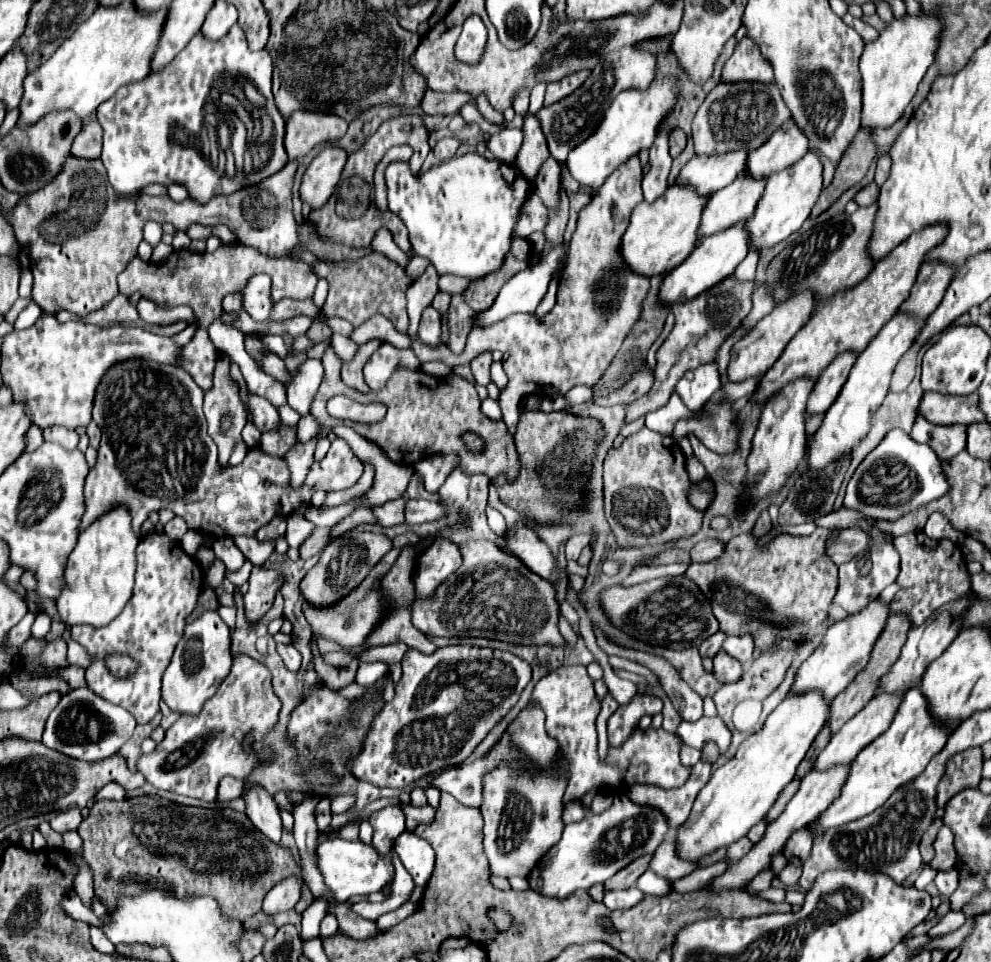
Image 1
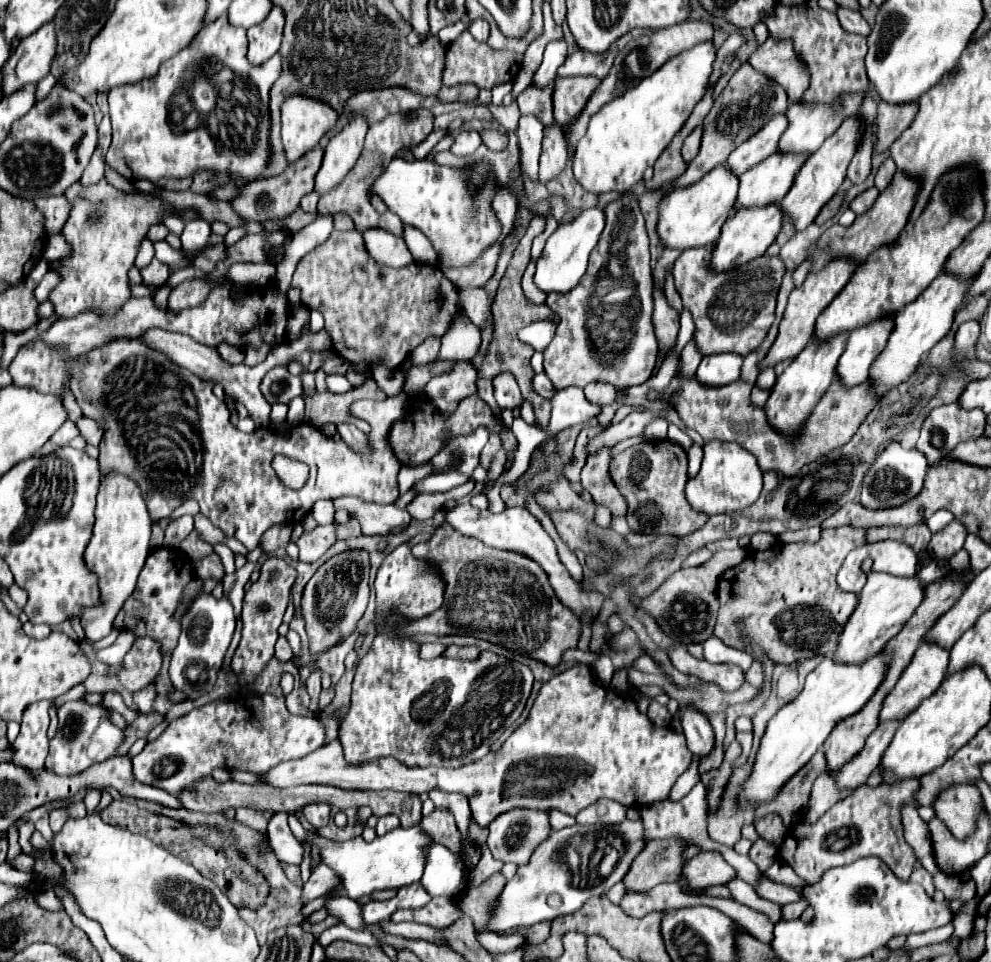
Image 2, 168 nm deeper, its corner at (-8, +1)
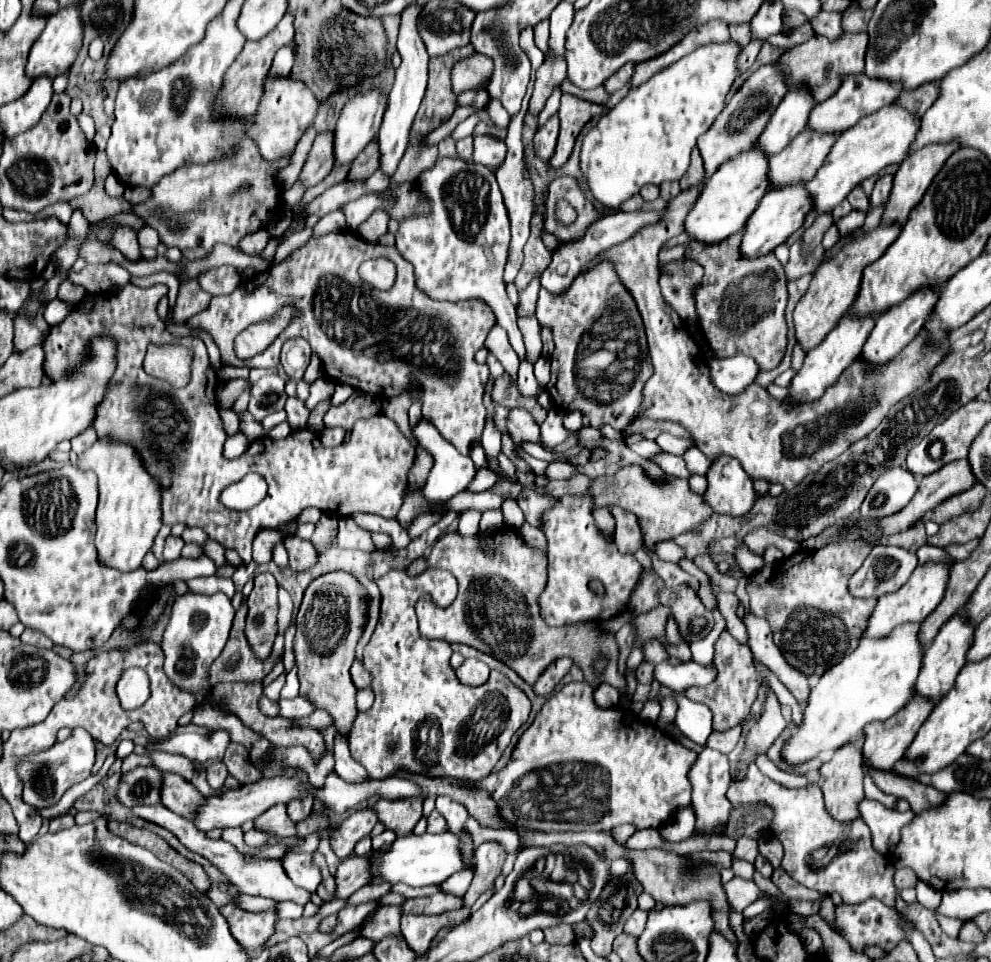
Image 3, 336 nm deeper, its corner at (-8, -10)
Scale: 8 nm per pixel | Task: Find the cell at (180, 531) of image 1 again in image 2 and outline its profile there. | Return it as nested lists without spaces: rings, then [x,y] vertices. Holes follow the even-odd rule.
[[[184,515],[176,521],[170,521],[170,525],[166,527],[166,537],[164,537],[164,547],[166,549],[176,549],[180,545],[180,541],[194,529],[194,519],[192,515]]]

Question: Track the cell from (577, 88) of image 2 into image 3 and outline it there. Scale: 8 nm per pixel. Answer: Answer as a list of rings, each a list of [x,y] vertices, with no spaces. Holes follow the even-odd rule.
[[[562,94],[562,102],[560,102],[560,110],[558,110],[560,136],[558,136],[558,146],[556,146],[556,152],[550,160],[550,166],[554,166],[554,168],[562,166],[568,160],[572,146],[574,146],[574,140],[580,134],[582,126],[592,116],[598,116],[604,112],[606,112],[606,108],[602,104],[594,104],[594,102],[582,100],[572,94]]]

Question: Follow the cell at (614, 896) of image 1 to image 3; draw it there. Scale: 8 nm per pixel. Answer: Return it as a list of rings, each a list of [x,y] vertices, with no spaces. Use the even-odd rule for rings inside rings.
[[[636,908],[632,913],[632,916],[628,918],[626,926],[624,926],[624,932],[630,934],[630,936],[640,936],[644,932],[644,926],[646,926],[646,918],[648,918],[648,912]]]

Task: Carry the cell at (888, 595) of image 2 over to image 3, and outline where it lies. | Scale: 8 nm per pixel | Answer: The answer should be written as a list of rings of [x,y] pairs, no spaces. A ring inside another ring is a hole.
[[[928,562],[928,564],[922,564],[922,566],[916,566],[910,580],[900,590],[884,594],[884,596],[878,598],[878,604],[868,618],[868,626],[864,628],[862,638],[878,640],[878,638],[890,636],[896,626],[902,626],[902,624],[908,624],[908,622],[920,624],[940,604],[944,590],[946,590],[946,582],[948,582],[948,566],[946,564]]]

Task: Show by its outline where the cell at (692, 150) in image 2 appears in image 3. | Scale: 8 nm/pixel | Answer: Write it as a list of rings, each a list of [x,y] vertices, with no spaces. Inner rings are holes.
[[[694,148],[694,150],[692,150],[692,164],[690,164],[688,172],[686,172],[686,174],[682,176],[682,180],[680,180],[680,186],[682,186],[682,190],[686,190],[686,188],[694,186],[698,180],[702,180],[702,176],[704,176],[702,158],[700,158],[700,152],[698,152],[698,148]]]

